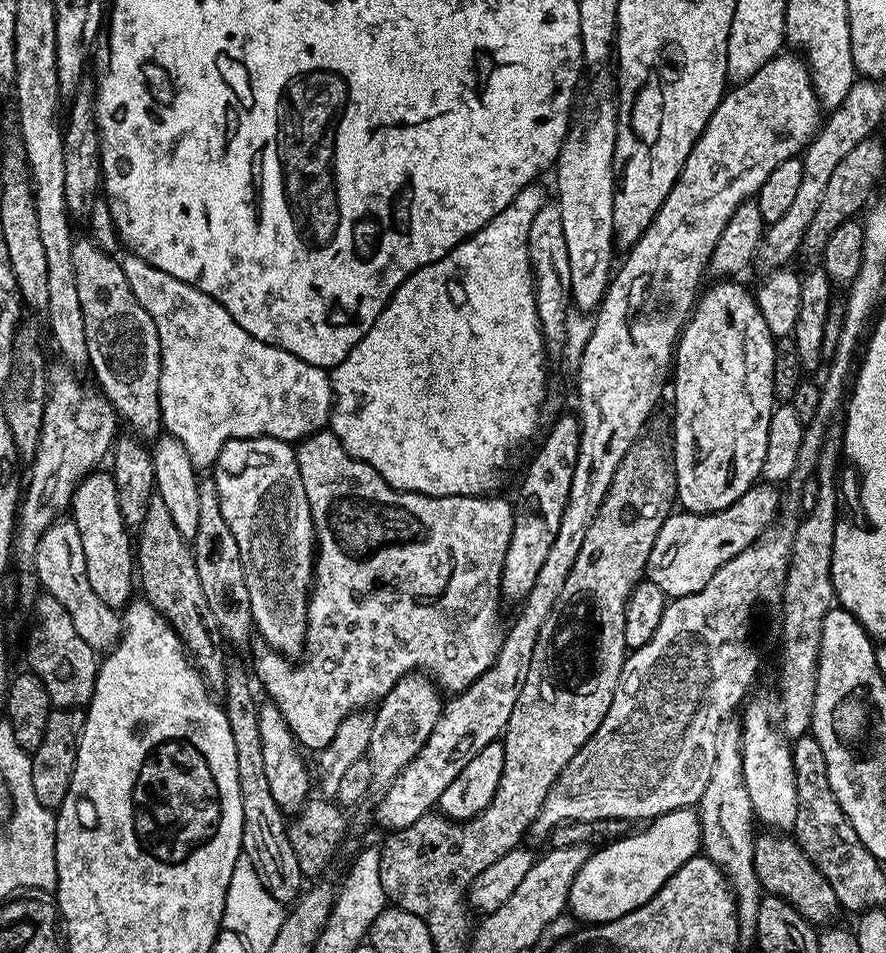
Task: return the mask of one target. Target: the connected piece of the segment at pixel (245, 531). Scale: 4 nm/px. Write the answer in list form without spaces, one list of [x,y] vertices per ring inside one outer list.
[[[269,436],[231,440],[222,446],[214,465],[214,479],[220,495],[222,518],[226,518],[226,526],[234,530],[234,542],[238,542],[238,550],[242,554],[255,631],[263,643],[280,655],[299,657],[306,648],[304,635],[308,629],[308,598],[314,583],[316,527],[306,490],[302,486],[295,447],[289,441]]]

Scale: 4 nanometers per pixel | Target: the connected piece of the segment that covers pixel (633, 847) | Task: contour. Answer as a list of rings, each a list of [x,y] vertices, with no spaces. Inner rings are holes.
[[[695,807],[679,808],[673,812],[667,812],[641,828],[644,829],[634,833],[633,836],[624,834],[603,846],[597,847],[600,849],[597,852],[595,849],[582,866],[582,870],[578,870],[578,874],[570,886],[567,907],[567,911],[577,921],[579,921],[578,919],[584,920],[580,922],[588,926],[609,924],[611,920],[622,918],[622,914],[630,914],[634,910],[638,910],[638,906],[650,902],[650,898],[654,898],[654,894],[658,894],[658,890],[662,890],[664,883],[691,856],[697,855],[701,851],[700,818]]]

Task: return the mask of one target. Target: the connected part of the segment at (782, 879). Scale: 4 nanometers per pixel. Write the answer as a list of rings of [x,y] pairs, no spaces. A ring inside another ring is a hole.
[[[772,830],[761,831],[754,846],[754,872],[758,874],[758,882],[767,895],[780,896],[790,902],[790,906],[794,906],[794,910],[798,910],[798,914],[802,914],[802,918],[806,918],[813,926],[831,925],[836,912],[841,911],[834,886],[826,882],[818,866],[806,858],[791,835],[777,834]]]

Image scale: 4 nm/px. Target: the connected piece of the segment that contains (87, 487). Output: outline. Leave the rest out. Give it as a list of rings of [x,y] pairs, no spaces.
[[[97,470],[84,477],[72,496],[70,519],[78,526],[78,538],[82,538],[82,554],[86,554],[86,575],[90,577],[94,594],[98,594],[106,606],[117,610],[127,608],[134,596],[134,540],[132,536],[128,537],[130,529],[122,520],[122,510],[118,510],[118,490],[114,486],[111,471]]]

